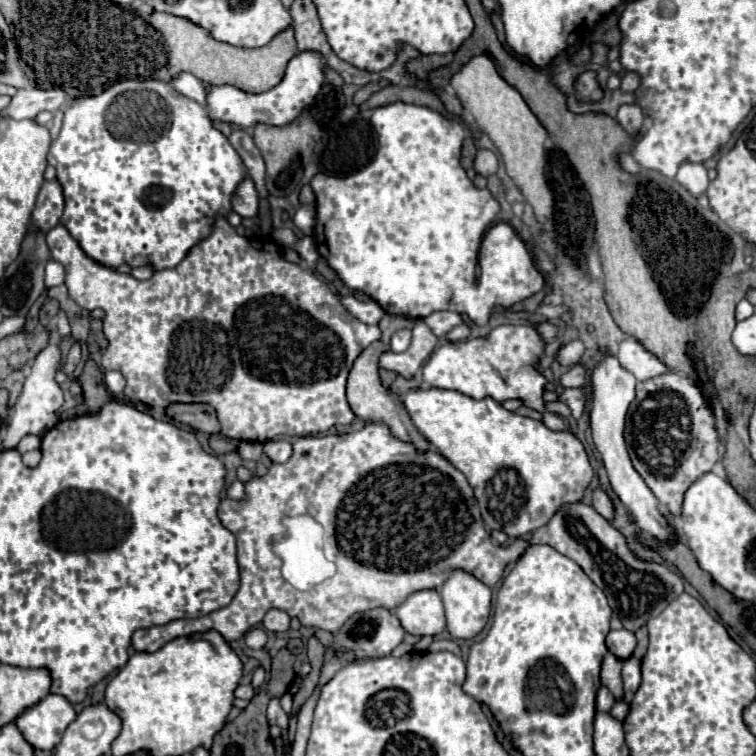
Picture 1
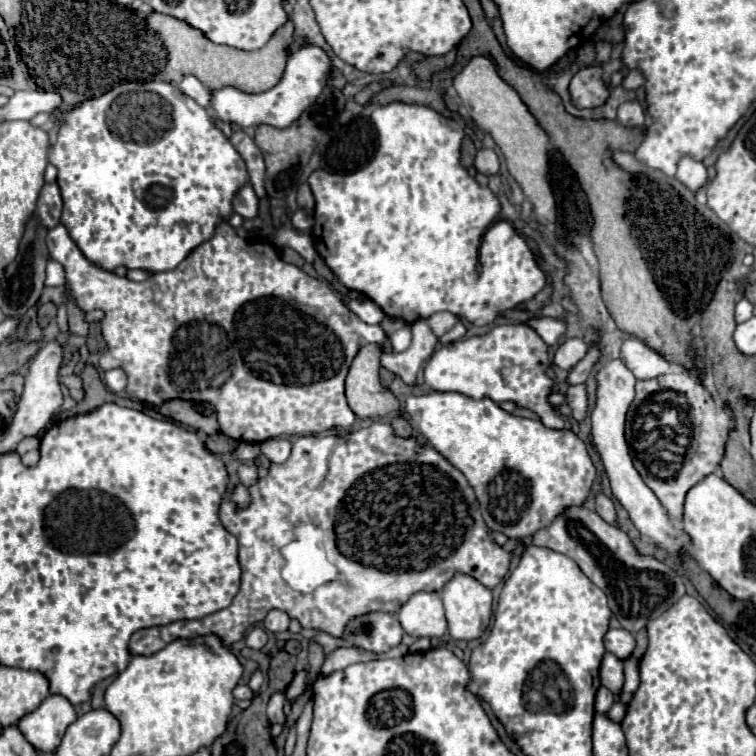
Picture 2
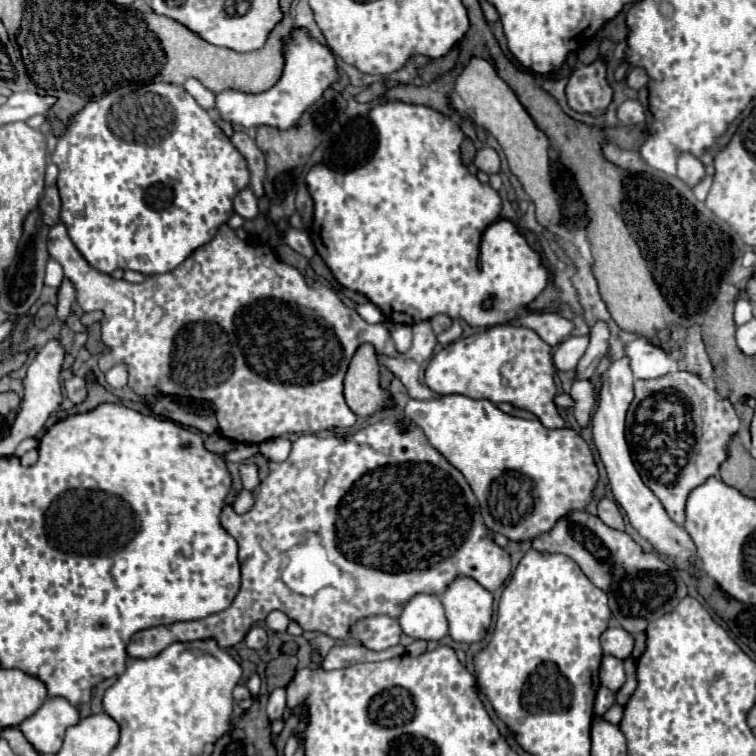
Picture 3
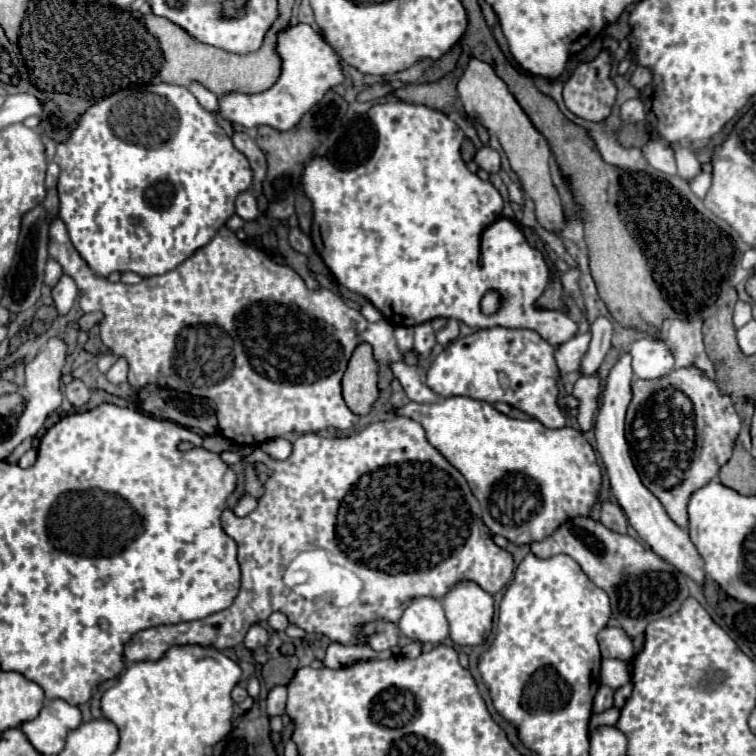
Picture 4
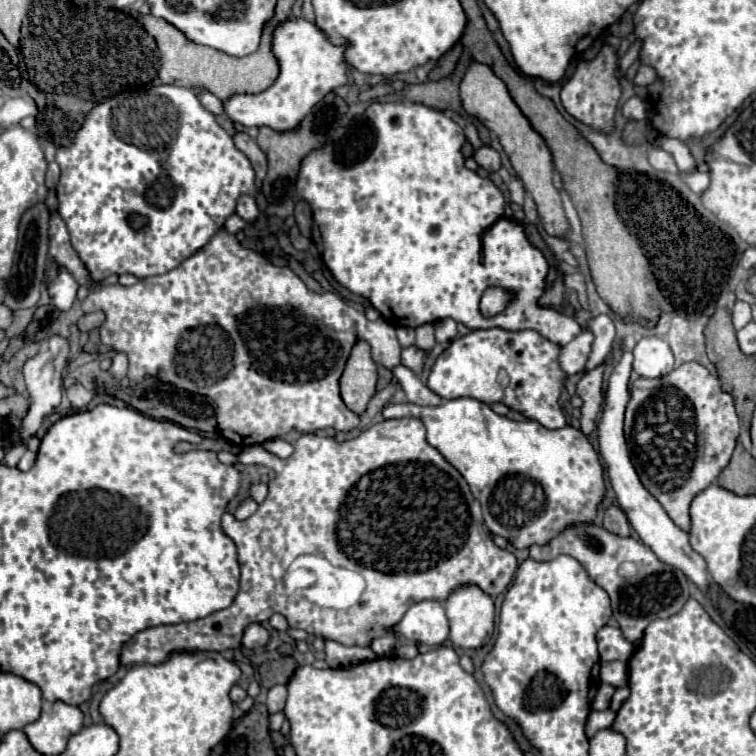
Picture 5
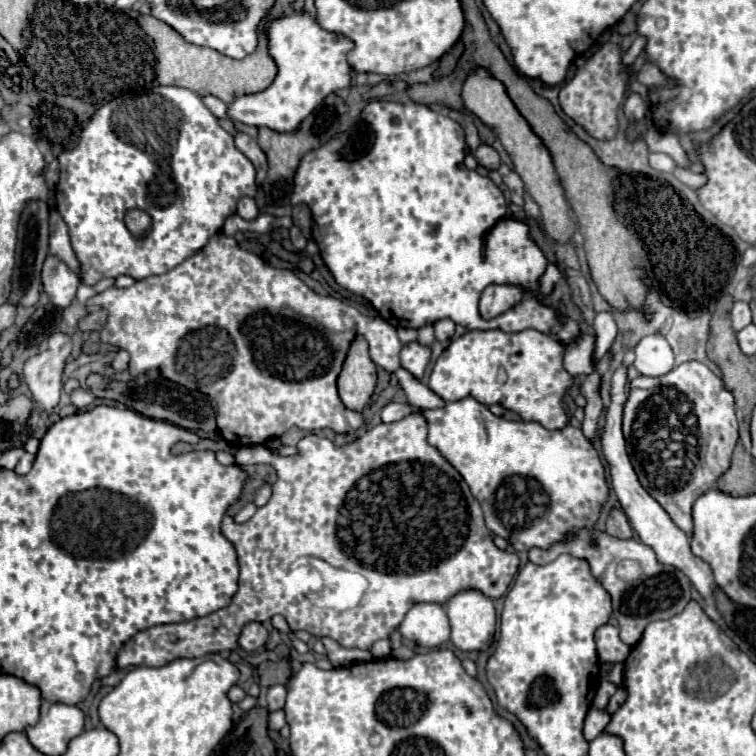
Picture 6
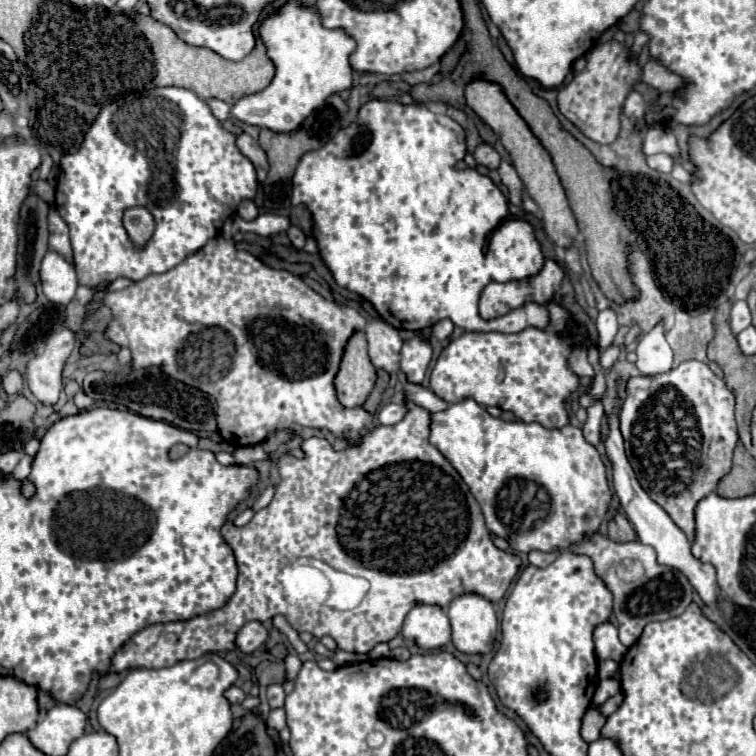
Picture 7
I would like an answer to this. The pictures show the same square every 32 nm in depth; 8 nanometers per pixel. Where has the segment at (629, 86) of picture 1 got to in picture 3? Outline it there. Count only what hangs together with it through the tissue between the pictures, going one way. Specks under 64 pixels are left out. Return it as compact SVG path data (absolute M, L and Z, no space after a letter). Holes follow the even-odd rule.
M634 68L634 70L630 70L626 80L628 80L628 86L640 90L648 84L648 72L644 72L644 68Z

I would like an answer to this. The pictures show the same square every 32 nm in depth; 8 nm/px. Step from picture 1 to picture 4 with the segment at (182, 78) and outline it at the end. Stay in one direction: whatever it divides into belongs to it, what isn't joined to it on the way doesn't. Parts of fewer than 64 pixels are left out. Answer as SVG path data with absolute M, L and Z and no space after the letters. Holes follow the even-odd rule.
M192 82L188 88L190 88L190 92L198 98L198 102L200 102L206 110L210 110L210 112L220 112L220 104L218 104L218 96L216 96L216 94L212 94L210 90L206 90L204 86L200 86L200 84L196 84L196 82Z

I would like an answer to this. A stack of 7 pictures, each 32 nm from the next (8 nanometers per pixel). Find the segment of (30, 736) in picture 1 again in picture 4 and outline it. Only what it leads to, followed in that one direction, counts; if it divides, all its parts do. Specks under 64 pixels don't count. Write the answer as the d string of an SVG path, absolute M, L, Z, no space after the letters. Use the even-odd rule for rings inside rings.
M52 700L34 720L22 724L22 732L40 754L60 754L64 736L68 736L72 728L80 728L80 724L82 712L76 706L64 700Z

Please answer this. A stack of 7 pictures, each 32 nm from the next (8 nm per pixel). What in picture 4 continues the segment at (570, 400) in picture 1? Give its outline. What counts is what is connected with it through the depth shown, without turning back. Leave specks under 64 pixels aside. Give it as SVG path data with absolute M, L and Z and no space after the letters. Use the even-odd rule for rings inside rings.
M594 372L592 376L580 376L574 384L574 396L580 400L578 406L578 422L582 432L594 428L596 408L600 406L600 374Z

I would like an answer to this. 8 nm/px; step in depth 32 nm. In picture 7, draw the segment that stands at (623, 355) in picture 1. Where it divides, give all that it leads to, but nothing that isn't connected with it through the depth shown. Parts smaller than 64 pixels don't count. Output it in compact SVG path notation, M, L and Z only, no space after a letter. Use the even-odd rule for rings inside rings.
M660 320L648 334L640 338L636 356L636 366L646 376L656 376L672 368L672 350L666 342L664 320Z

